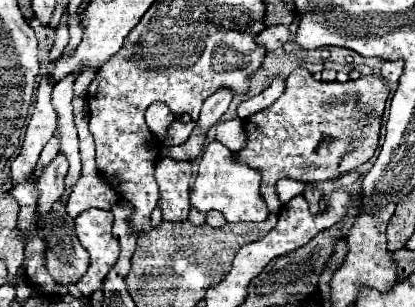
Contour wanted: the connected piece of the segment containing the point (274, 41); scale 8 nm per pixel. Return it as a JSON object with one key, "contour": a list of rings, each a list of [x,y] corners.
{"contour":[[[272,25],[272,27],[266,27],[258,37],[258,45],[266,47],[268,51],[274,51],[278,47],[282,47],[286,41],[290,39],[290,31],[286,25]]]}

